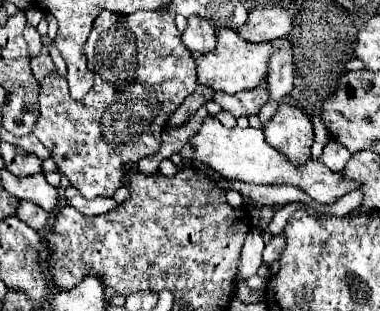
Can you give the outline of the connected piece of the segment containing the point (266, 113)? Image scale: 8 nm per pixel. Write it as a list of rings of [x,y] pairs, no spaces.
[[[268,102],[260,109],[260,113],[258,117],[263,125],[263,127],[268,123],[268,121],[275,114],[278,106],[280,106],[282,102]]]

